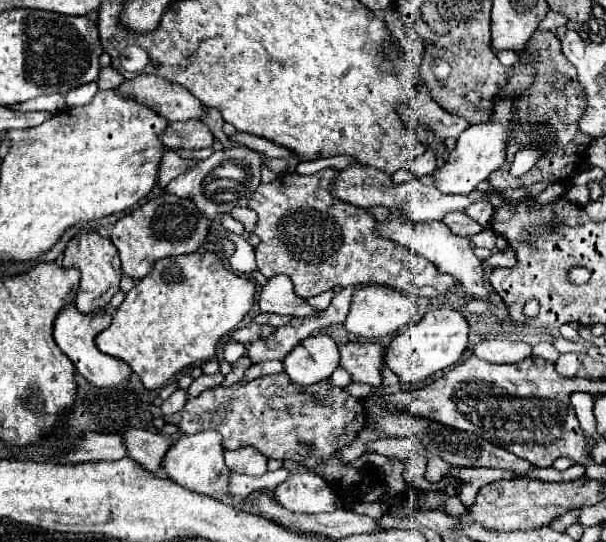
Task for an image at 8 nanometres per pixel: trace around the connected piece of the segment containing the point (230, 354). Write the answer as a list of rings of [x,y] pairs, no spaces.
[[[228,341],[226,347],[224,347],[224,359],[226,359],[228,363],[234,363],[236,359],[240,359],[240,357],[244,355],[244,351],[246,351],[246,347],[244,347],[242,343],[238,343],[238,341]]]

